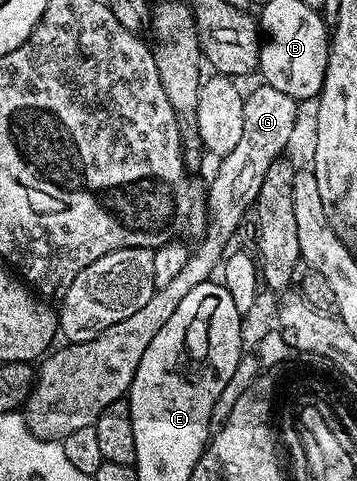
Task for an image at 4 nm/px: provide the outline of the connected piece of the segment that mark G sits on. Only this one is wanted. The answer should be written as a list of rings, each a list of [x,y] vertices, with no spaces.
[[[259,84],[252,94],[248,93],[244,97],[243,115],[245,120],[241,127],[241,140],[233,147],[233,152],[218,159],[219,167],[216,168],[215,175],[211,178],[211,187],[207,190],[207,214],[211,217],[211,223],[207,226],[207,235],[200,240],[196,250],[192,249],[188,253],[185,268],[181,268],[181,272],[177,272],[177,276],[173,276],[173,280],[169,280],[169,284],[158,287],[155,295],[149,300],[149,304],[145,304],[145,308],[141,308],[141,312],[133,312],[133,316],[121,320],[121,324],[113,324],[109,328],[105,328],[105,332],[101,332],[93,340],[63,344],[60,350],[52,349],[38,363],[35,387],[31,389],[31,395],[28,396],[21,410],[33,436],[62,440],[65,436],[69,436],[69,432],[77,432],[77,428],[94,426],[97,416],[101,416],[101,412],[105,408],[109,408],[109,404],[113,404],[113,400],[124,397],[130,391],[131,381],[137,372],[137,364],[141,364],[141,356],[145,356],[145,348],[149,348],[153,336],[157,336],[157,332],[161,332],[161,328],[167,323],[169,316],[173,316],[173,312],[177,312],[177,304],[181,304],[181,300],[185,296],[189,296],[189,292],[193,292],[193,288],[197,288],[197,284],[208,281],[214,275],[211,274],[214,270],[216,273],[220,269],[225,251],[228,249],[227,241],[231,242],[236,237],[236,230],[241,223],[241,218],[247,209],[254,207],[258,200],[266,169],[271,163],[280,159],[284,153],[300,107],[300,103],[293,96],[285,96],[285,92],[277,92],[277,88],[266,84]]]

